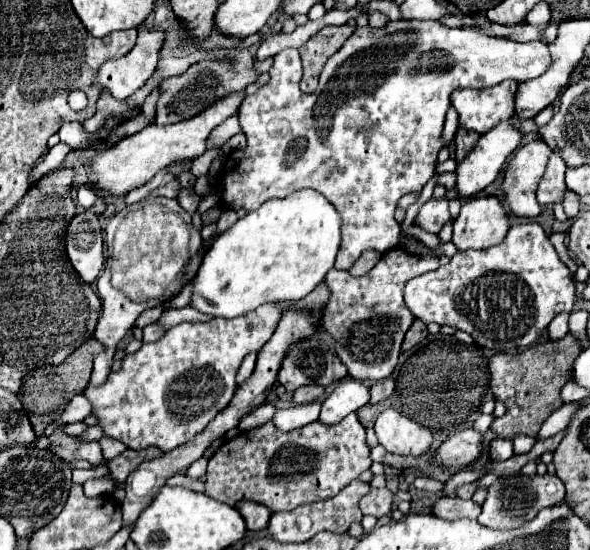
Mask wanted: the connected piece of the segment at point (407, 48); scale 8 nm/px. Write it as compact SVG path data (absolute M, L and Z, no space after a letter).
M389 21L385 27L357 27L355 33L345 41L345 45L329 57L329 61L325 63L325 69L321 71L319 77L319 85L313 93L303 93L299 89L299 81L301 81L301 57L297 49L285 49L281 53L275 55L275 63L269 71L271 79L267 85L259 87L257 93L247 95L241 103L239 109L239 123L241 129L247 137L247 147L237 153L233 159L237 161L237 169L225 169L219 185L221 185L221 197L225 199L225 205L239 211L253 211L257 209L261 203L265 203L267 199L273 197L287 197L299 189L315 189L321 195L325 195L341 213L343 219L343 241L341 241L341 249L337 253L337 261L335 267L337 269L349 269L363 251L373 249L379 253L385 253L389 249L395 249L399 245L399 223L393 219L393 211L397 207L397 201L411 193L411 191L421 191L423 185L433 177L435 167L437 167L437 153L441 151L441 131L443 131L443 123L445 123L445 115L449 111L449 97L451 93L459 87L459 89L489 89L495 87L507 79L513 79L517 83L525 83L531 79L537 79L539 75L543 75L547 69L551 67L551 53L549 53L549 45L543 41L529 41L529 43L517 43L517 41L509 41L509 39L499 39L499 37L489 37L485 33L481 33L479 29L473 27L459 27L459 29L449 29L437 21Z

